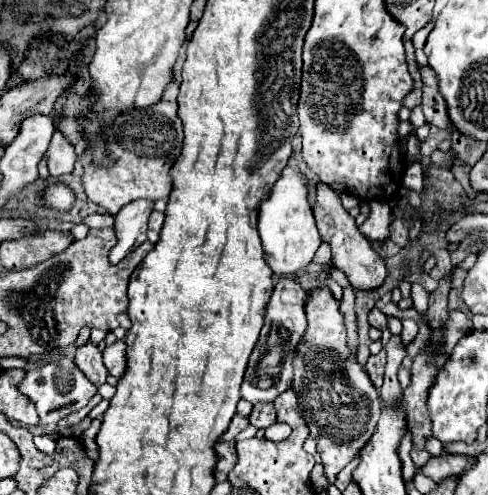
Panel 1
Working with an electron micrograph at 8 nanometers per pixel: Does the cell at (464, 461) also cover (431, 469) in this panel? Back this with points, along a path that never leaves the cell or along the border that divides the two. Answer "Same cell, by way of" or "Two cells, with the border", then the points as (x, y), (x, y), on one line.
Same cell, by way of (457, 465)

